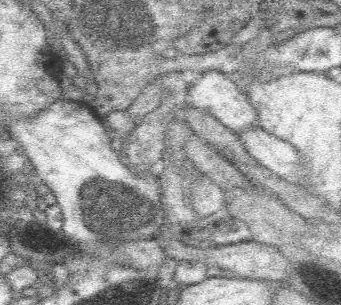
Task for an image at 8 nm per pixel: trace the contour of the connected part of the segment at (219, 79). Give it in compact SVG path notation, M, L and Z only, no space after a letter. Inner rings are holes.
M208 70L200 76L200 80L196 76L188 92L194 108L212 114L236 134L244 132L258 118L258 112L252 108L248 98L238 94L236 84L222 72Z

